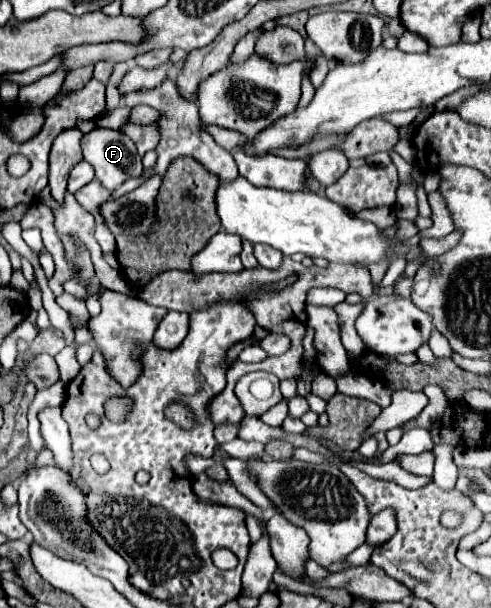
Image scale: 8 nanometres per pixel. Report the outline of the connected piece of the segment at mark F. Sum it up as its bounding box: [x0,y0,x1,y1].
[80,127,142,189]

